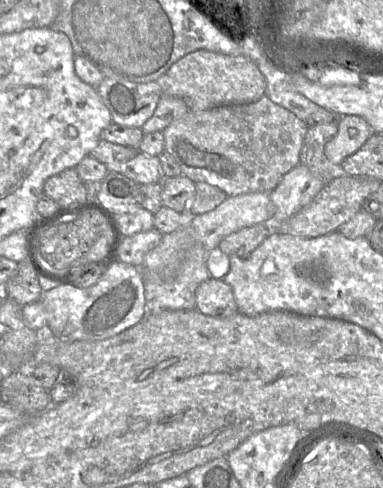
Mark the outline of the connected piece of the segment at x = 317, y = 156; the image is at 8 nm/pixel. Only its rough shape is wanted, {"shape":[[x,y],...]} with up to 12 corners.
{"shape":[[337,122],[310,126],[300,163],[324,185],[347,175],[324,147]]}

